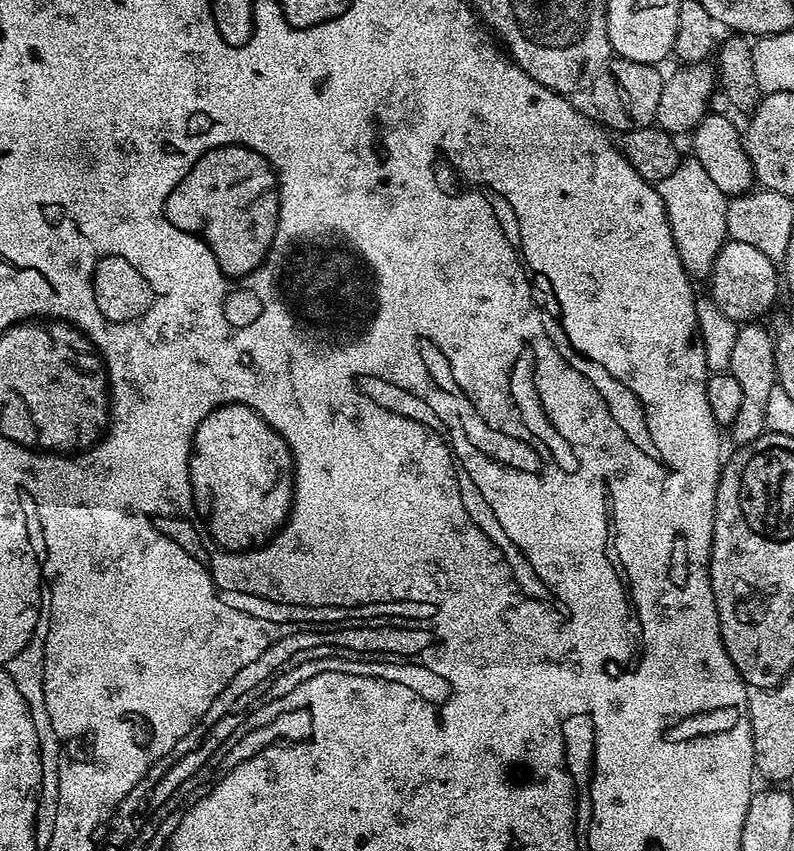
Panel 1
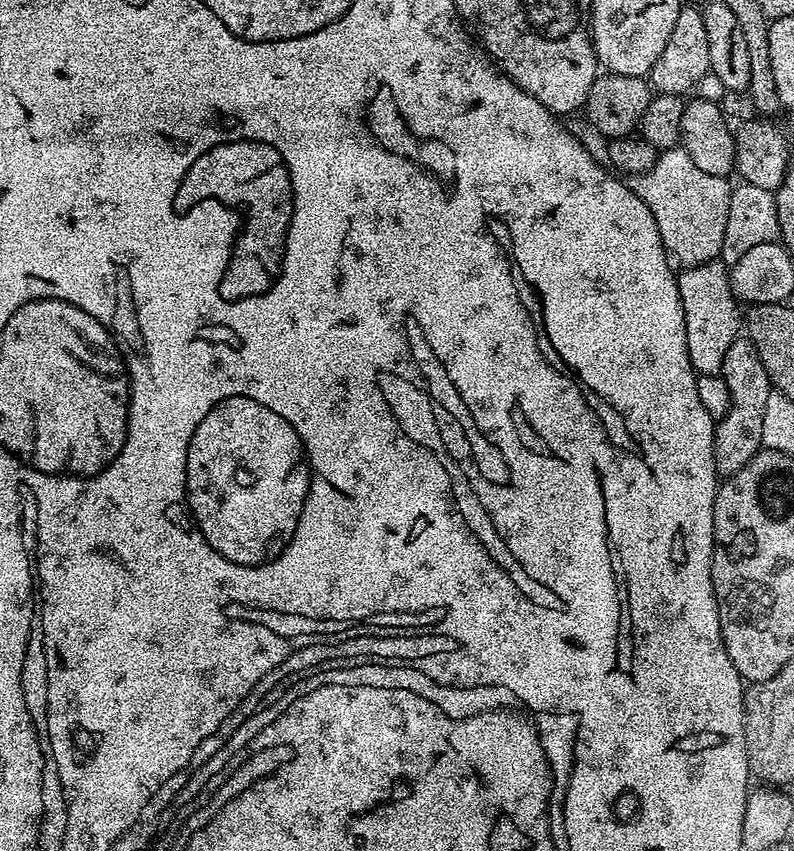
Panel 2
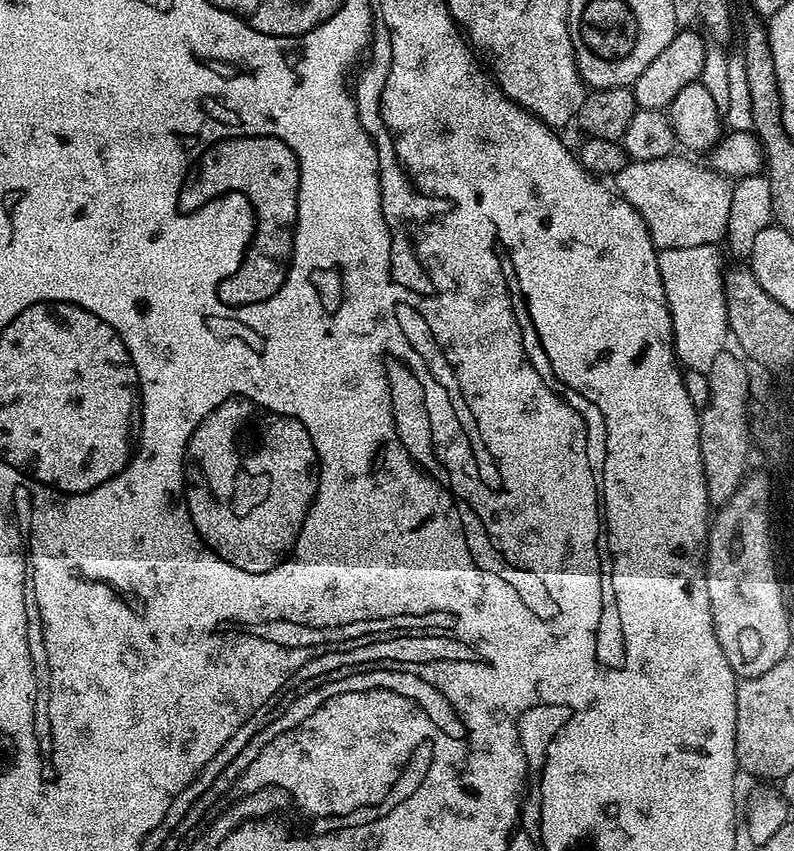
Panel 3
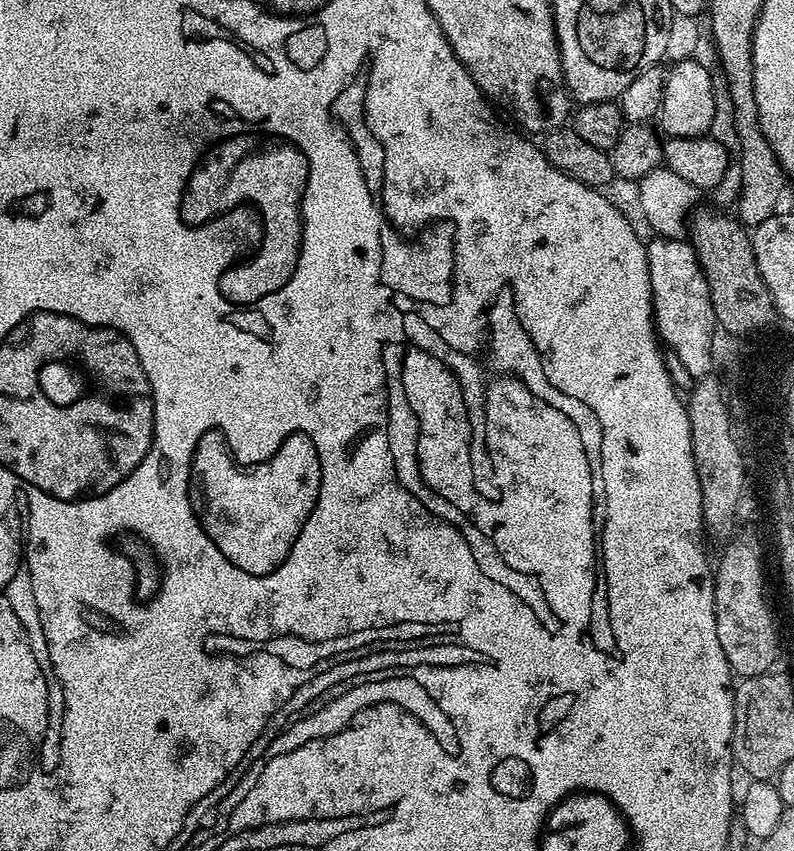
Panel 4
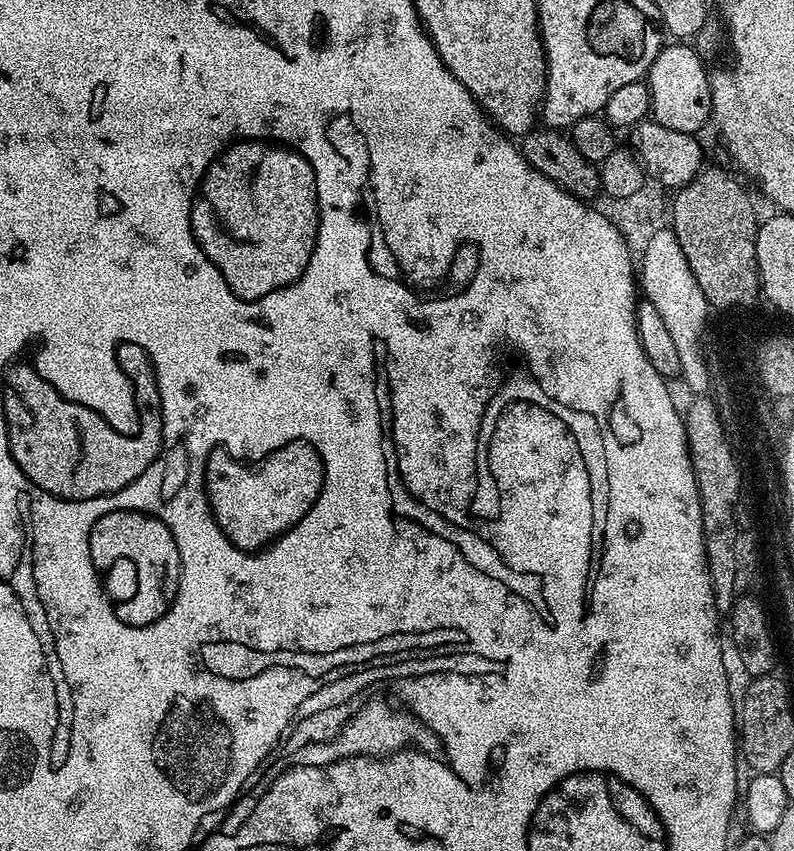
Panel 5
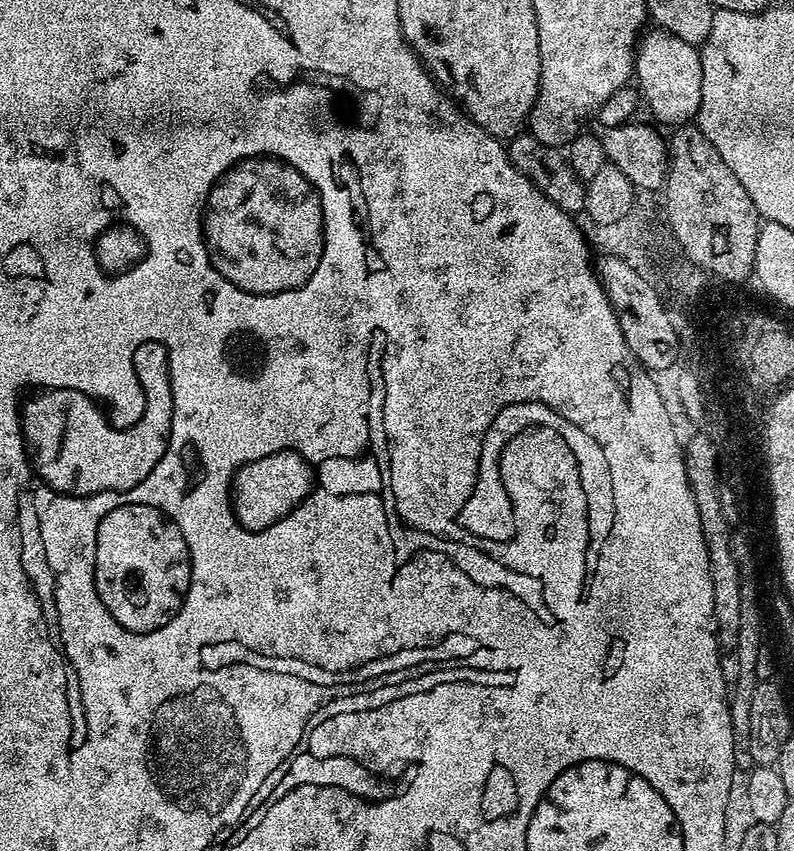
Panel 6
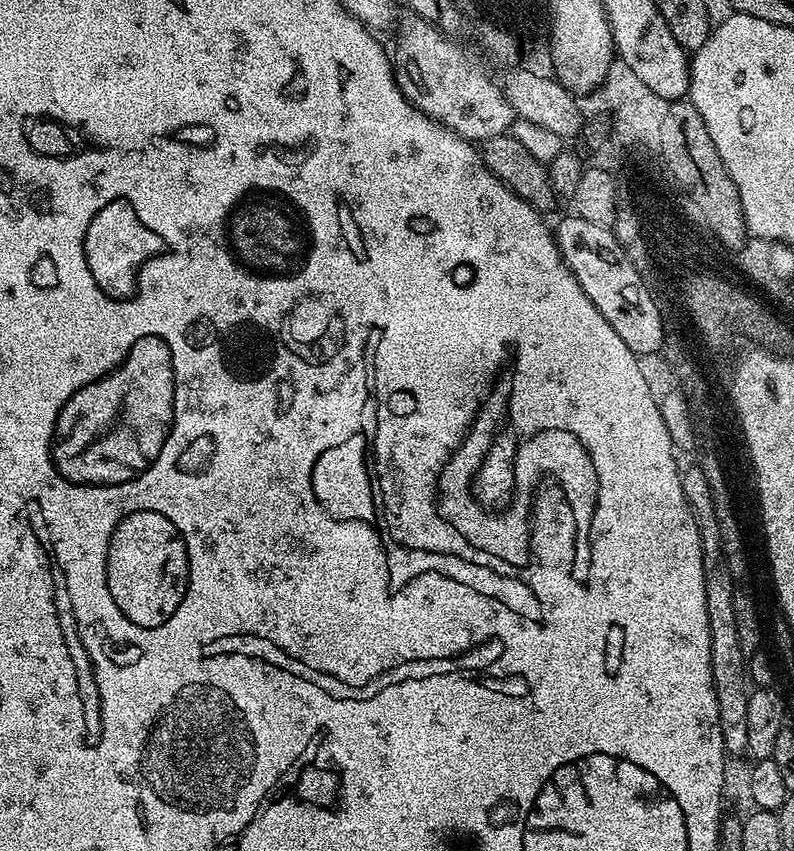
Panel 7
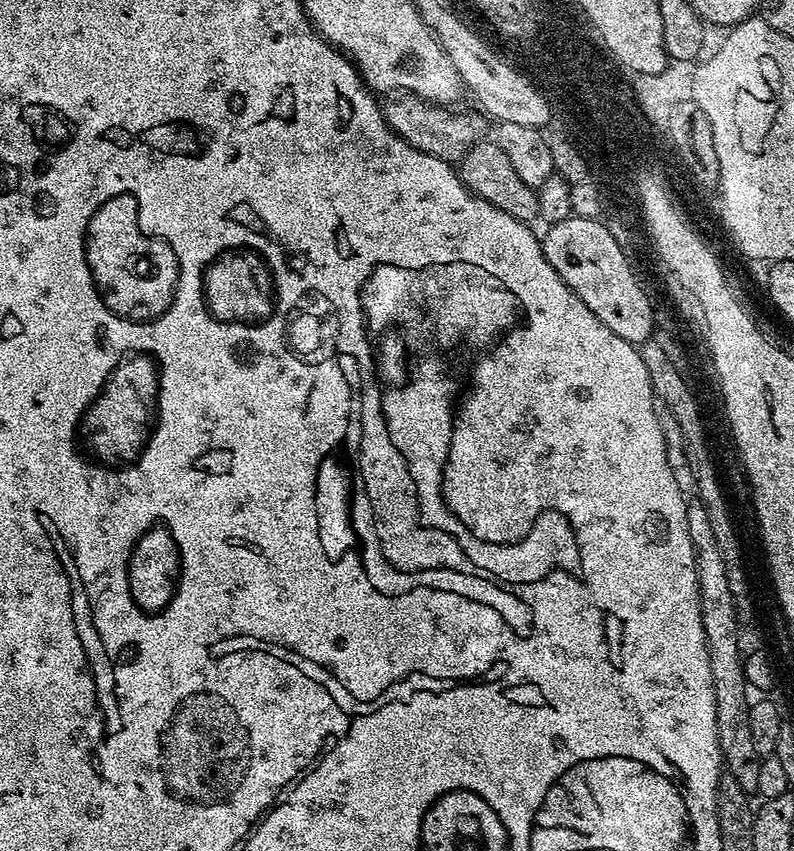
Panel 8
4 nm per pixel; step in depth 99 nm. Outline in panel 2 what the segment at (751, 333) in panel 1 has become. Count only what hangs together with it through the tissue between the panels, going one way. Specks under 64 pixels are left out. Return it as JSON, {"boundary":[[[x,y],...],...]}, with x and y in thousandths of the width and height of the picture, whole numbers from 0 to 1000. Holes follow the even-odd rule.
{"boundary":[[[928,397],[919,402],[919,411],[914,411],[907,441],[918,455],[922,475],[916,489],[907,491],[902,498],[899,543],[903,556],[916,562],[935,552],[935,548],[940,548],[940,543],[945,543],[945,538],[958,530],[960,489],[963,485],[965,470],[975,457],[965,439],[965,430],[960,430],[960,421],[955,421],[955,411],[950,411],[950,407],[940,397]]]}

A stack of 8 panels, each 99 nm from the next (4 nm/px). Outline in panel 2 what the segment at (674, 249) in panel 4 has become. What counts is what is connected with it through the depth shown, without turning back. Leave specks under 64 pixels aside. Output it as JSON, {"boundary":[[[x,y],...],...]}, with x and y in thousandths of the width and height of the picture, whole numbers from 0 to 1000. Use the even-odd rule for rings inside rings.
{"boundary":[[[903,303],[873,315],[861,315],[851,325],[851,335],[864,374],[864,411],[869,416],[872,434],[880,441],[907,441],[919,402],[928,400],[935,390],[935,362],[922,347],[918,311]]]}

